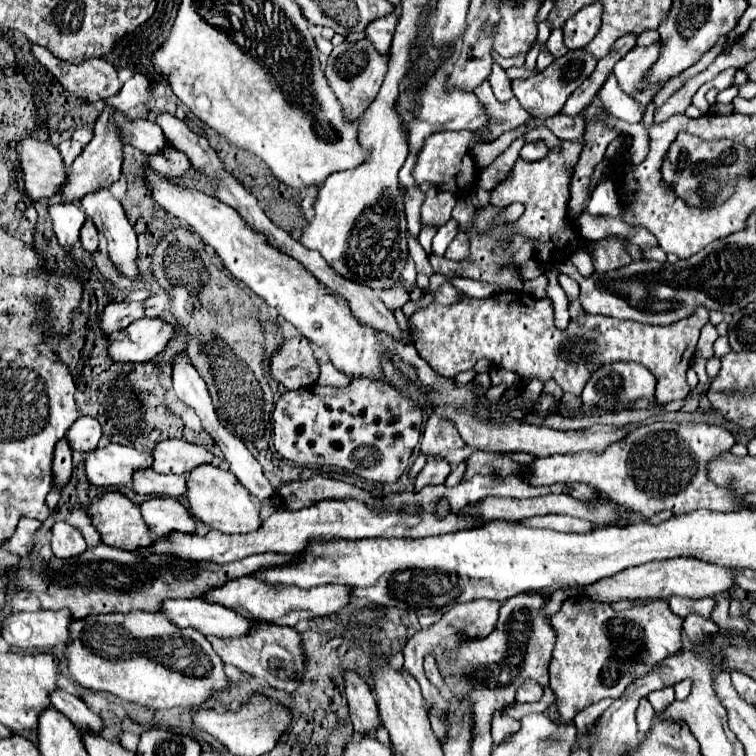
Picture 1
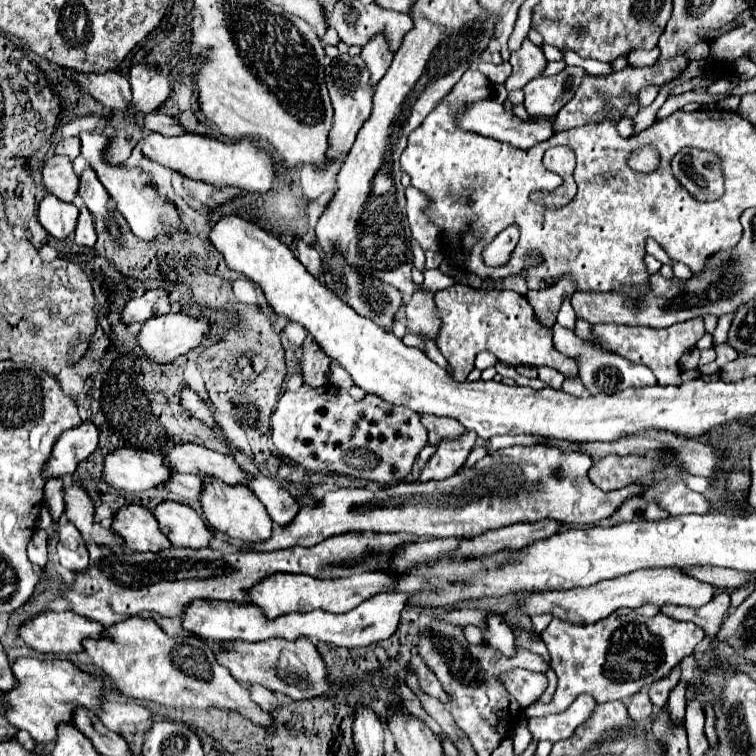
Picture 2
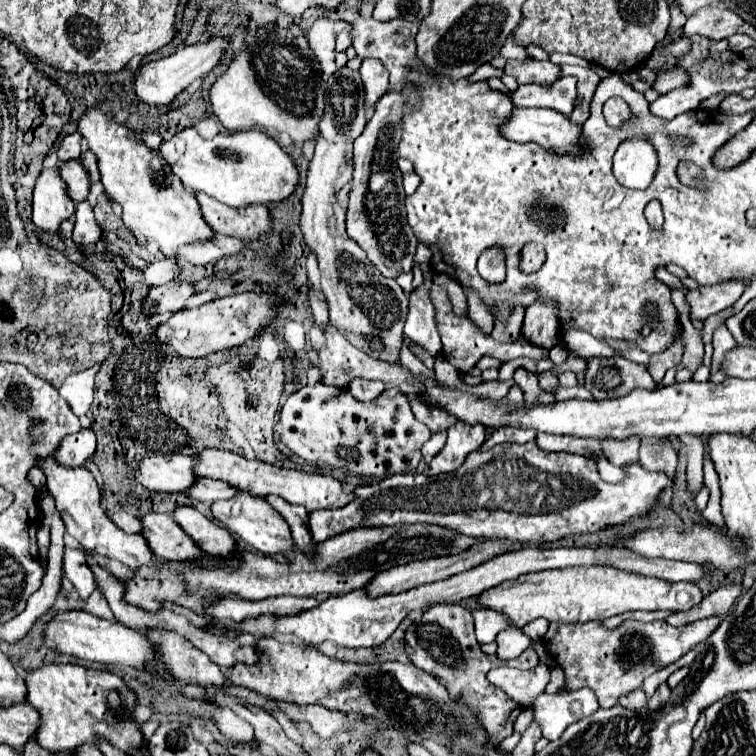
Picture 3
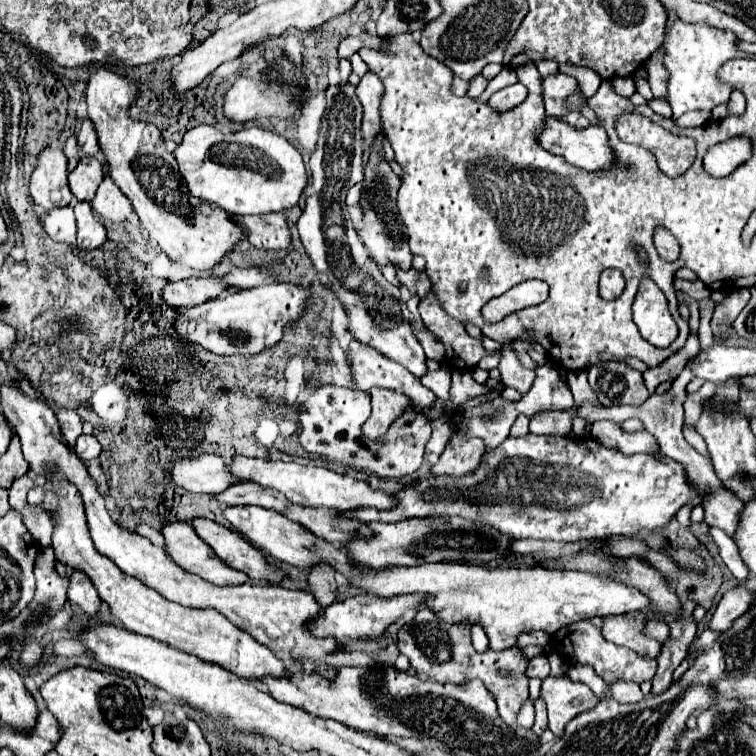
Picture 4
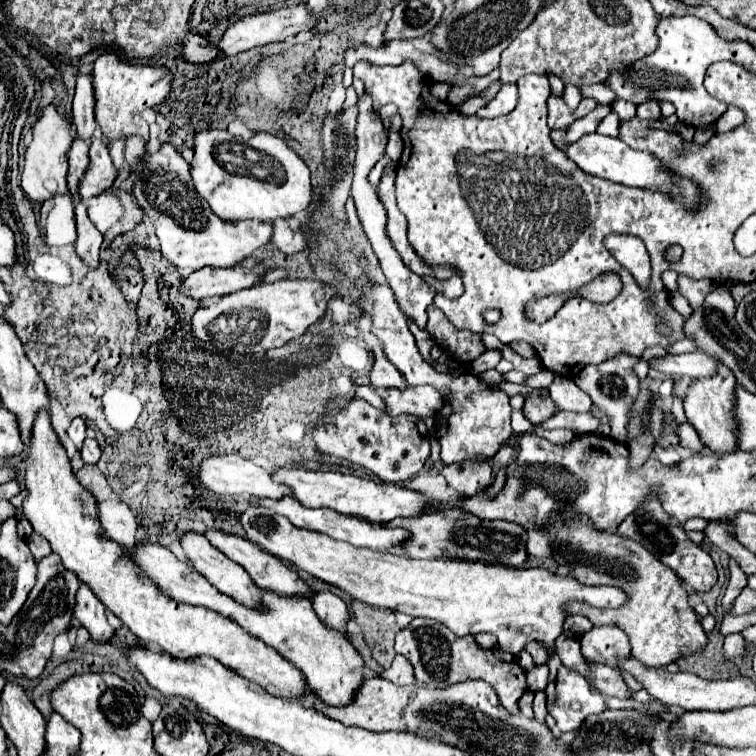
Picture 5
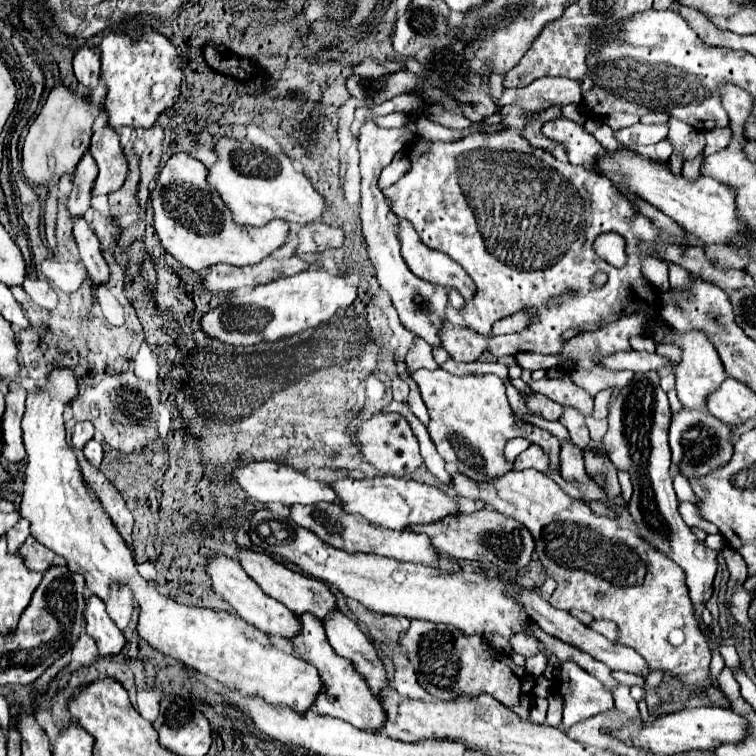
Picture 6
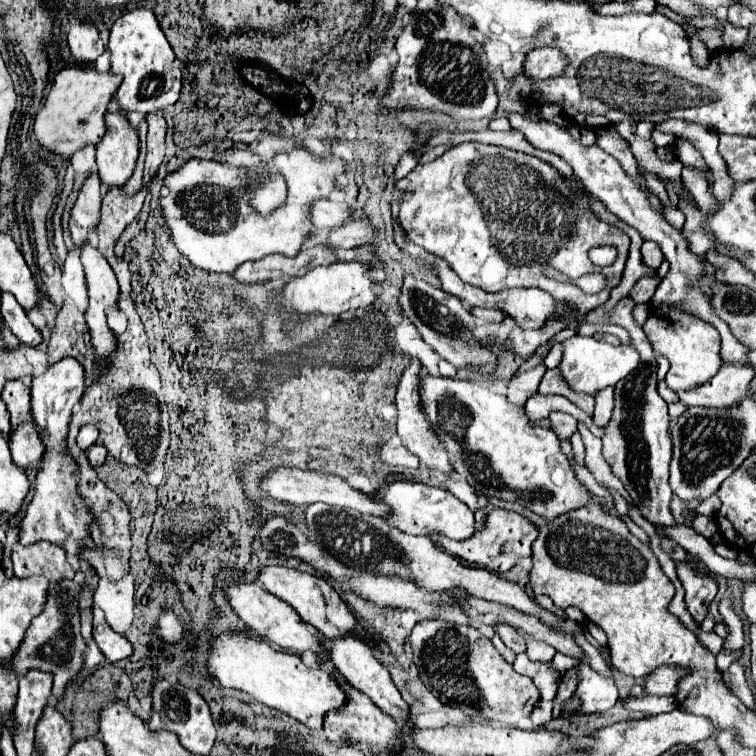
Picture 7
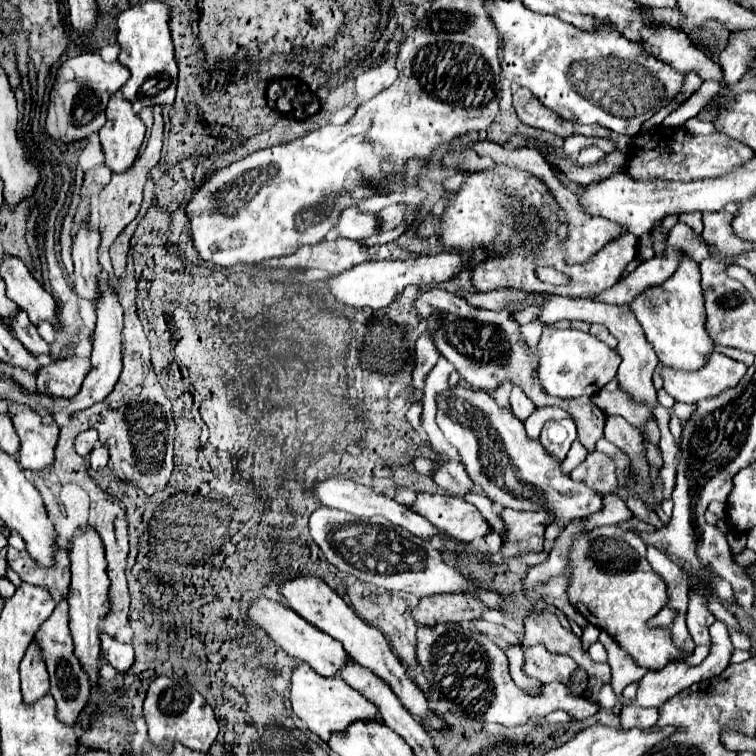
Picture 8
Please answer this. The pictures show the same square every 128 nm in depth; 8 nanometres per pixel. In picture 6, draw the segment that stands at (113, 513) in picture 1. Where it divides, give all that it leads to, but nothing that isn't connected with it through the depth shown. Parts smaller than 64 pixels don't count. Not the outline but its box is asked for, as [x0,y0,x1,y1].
[206,554,298,638]

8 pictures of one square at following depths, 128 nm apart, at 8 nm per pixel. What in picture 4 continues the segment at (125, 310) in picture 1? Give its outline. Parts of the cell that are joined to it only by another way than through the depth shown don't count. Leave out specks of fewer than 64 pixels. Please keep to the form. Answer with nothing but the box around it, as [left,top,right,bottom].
[162,276,226,310]

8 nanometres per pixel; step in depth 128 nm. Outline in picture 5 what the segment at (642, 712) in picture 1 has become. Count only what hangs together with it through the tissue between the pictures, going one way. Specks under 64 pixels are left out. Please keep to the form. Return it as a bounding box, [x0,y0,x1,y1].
[590,664,632,700]

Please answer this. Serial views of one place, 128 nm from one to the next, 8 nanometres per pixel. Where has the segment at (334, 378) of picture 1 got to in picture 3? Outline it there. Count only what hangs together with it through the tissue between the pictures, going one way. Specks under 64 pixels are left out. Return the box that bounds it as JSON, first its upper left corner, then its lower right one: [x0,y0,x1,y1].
[348,378,386,400]

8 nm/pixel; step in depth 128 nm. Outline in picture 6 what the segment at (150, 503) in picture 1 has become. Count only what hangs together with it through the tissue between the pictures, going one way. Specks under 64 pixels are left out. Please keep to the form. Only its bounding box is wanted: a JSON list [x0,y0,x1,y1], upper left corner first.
[238,548,336,620]

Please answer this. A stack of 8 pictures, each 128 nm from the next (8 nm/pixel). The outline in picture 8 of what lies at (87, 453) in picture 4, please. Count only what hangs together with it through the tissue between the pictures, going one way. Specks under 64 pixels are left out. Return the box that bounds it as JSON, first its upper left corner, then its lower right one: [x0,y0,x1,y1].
[90,446,108,470]

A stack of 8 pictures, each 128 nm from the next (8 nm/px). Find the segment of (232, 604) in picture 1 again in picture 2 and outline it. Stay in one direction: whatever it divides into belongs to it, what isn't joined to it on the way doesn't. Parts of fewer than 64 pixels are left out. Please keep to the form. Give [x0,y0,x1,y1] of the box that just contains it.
[248,572,384,620]

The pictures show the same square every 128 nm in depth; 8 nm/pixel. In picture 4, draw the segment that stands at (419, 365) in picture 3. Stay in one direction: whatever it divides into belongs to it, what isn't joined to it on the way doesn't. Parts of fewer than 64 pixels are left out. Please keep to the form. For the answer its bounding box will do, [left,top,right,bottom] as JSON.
[420,368,453,411]

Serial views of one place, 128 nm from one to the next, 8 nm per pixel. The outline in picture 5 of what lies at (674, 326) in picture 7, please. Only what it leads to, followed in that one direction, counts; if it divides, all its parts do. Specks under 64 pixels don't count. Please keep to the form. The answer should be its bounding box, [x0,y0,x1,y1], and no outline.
[684,364,738,456]

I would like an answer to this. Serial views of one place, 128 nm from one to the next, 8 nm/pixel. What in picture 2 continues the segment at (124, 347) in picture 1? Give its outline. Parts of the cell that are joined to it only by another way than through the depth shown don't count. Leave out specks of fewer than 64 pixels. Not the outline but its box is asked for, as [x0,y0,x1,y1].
[136,314,208,364]

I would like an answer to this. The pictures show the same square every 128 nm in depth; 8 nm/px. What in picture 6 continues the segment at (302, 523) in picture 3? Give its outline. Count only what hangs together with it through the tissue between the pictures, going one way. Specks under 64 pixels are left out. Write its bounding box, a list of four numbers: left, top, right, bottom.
[324,608,386,696]

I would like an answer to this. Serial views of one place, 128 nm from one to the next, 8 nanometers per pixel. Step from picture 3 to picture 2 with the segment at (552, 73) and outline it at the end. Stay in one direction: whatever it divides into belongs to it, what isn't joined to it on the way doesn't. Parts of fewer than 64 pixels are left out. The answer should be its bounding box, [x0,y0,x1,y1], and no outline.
[504,38,546,92]

